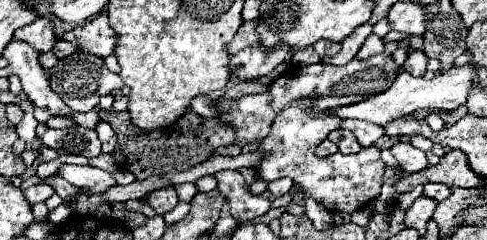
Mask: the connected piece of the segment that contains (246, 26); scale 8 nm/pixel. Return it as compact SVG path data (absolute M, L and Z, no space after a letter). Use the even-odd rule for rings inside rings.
M250 20L250 22L244 22L238 30L238 34L232 38L232 42L226 46L230 54L236 54L240 50L244 50L246 46L250 44L256 44L260 38L258 38L258 32L256 32L256 26L258 26L258 20Z

